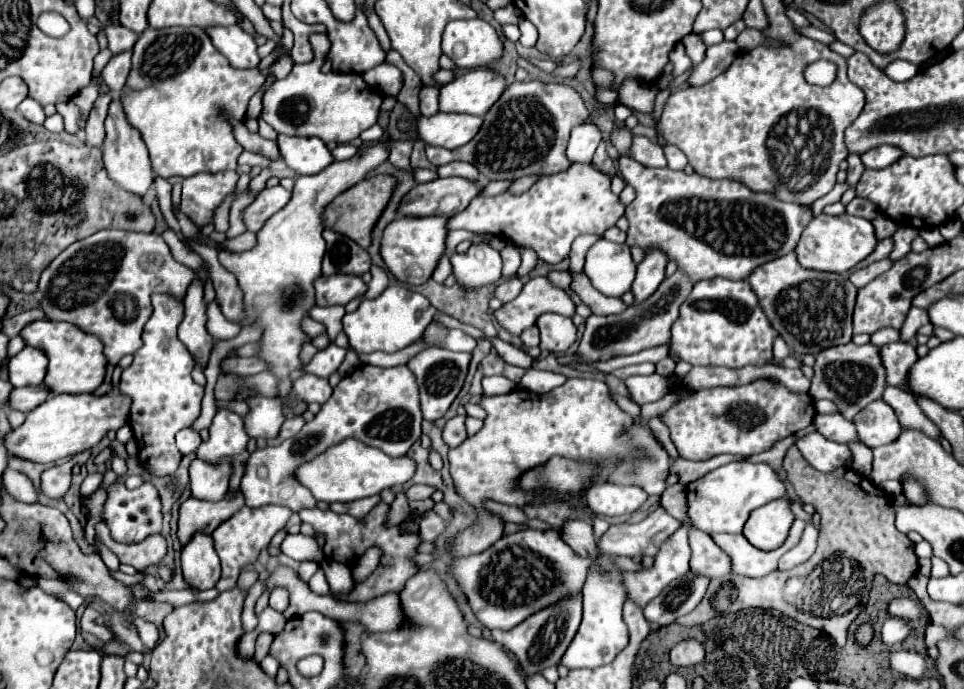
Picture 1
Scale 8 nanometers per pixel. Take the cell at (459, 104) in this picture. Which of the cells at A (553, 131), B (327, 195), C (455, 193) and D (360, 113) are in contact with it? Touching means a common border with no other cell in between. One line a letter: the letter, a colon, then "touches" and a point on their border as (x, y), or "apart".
A: touches (497, 99)
B: apart
C: apart
D: apart

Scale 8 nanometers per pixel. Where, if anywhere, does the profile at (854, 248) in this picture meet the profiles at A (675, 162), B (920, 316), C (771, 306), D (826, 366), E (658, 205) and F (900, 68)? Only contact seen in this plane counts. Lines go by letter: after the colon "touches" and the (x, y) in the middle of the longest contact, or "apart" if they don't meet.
A: apart
B: apart
C: touches (815, 269)
D: apart
E: touches (801, 234)
F: apart

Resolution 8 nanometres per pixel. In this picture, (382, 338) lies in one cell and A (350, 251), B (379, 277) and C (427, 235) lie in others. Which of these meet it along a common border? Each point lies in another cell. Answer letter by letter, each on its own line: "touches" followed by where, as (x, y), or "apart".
A: apart
B: touches (379, 293)
C: touches (403, 283)

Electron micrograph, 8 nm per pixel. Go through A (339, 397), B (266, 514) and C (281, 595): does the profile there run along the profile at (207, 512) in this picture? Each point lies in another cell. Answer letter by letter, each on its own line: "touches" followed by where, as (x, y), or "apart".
A: touches (242, 496)
B: touches (228, 518)
C: apart

